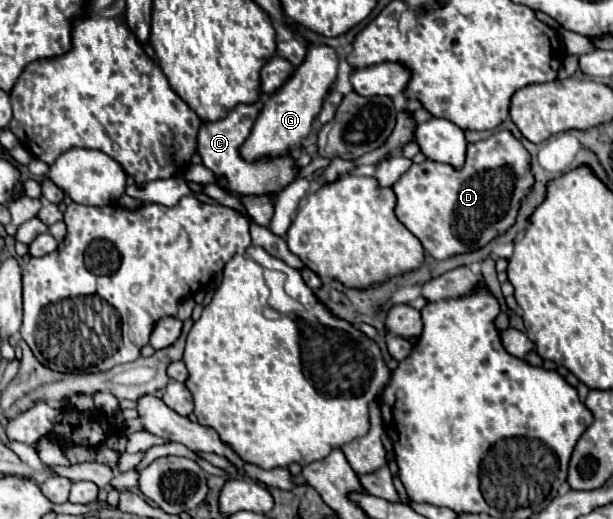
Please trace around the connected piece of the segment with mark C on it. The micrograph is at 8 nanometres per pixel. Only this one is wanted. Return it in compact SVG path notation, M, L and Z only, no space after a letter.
M259 97L251 105L237 105L235 109L231 109L227 113L227 117L223 117L219 121L203 121L199 135L197 135L197 151L201 155L203 165L209 171L213 171L213 175L217 177L219 187L223 187L239 197L269 195L275 201L279 197L279 193L297 179L299 167L297 167L297 159L291 153L273 155L273 157L265 157L265 159L255 159L255 161L245 161L241 157L241 147L247 141L251 127L255 125L255 121L261 113L261 107L263 107L263 101Z

